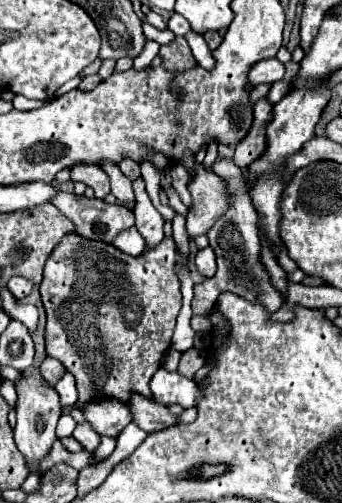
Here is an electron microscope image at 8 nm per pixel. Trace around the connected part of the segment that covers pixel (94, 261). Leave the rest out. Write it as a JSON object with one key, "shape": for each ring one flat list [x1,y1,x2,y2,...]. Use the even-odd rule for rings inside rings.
{"shape":[[66,235,60,245,54,249,54,253,50,255,50,259,46,261,44,267,44,279,40,283,40,295,42,295,42,303,46,309,46,331,44,331,44,339,46,339,46,355,58,359,68,373,74,375,76,379,76,389,78,389,78,401,74,403,74,407,78,407,82,411,82,407,86,407,86,403,94,401,94,399,118,399,120,403,128,405,130,403,130,395,132,393,140,393,146,395,146,399,152,399,152,391,148,387,152,375,162,367,162,359,166,355,166,351,170,349,170,341,172,341,172,333,174,333,174,325,176,325,176,317,182,309,182,295,180,295,180,283,174,275,174,241,172,237,164,237,164,241,156,247,150,249,148,253,140,255,140,257,130,257,122,251,118,251,116,247,112,247,110,243,100,243,100,241,90,241,84,239,80,235]]}

